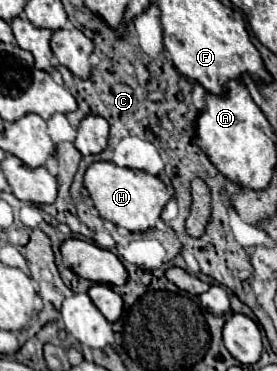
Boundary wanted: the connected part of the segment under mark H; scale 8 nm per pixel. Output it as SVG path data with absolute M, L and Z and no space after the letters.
M107 161L93 163L87 169L85 189L89 191L101 219L107 219L119 227L125 227L131 233L151 231L155 227L163 207L171 199L171 193L167 191L165 183L159 177L149 175L145 171L117 167L115 163L107 163Z

